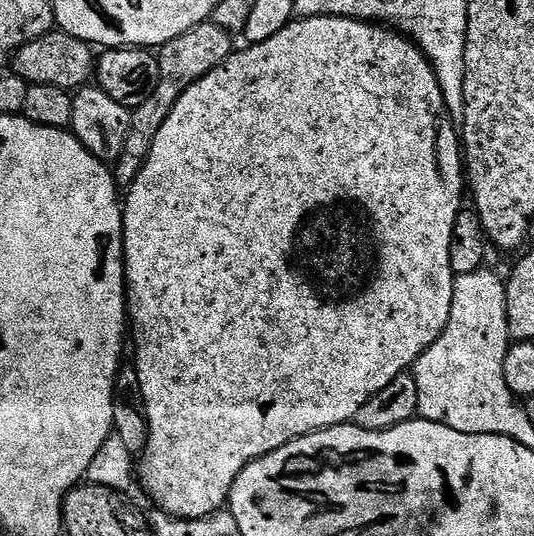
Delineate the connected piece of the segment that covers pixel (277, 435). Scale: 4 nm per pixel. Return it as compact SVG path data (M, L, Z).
M303 17L293 19L278 34L265 42L250 44L245 49L238 48L225 60L219 68L203 75L199 83L187 87L183 95L179 95L179 103L171 107L171 115L163 119L163 127L159 127L159 135L155 135L155 143L139 171L139 175L128 186L123 197L123 239L125 240L125 299L127 302L127 321L131 326L132 360L139 375L141 394L145 400L145 418L149 424L149 434L145 436L145 448L139 454L139 485L157 504L156 508L168 517L179 519L201 519L212 517L218 509L226 508L229 492L235 479L253 461L263 455L283 447L309 433L317 433L321 429L330 429L336 425L350 424L356 418L359 407L367 403L391 379L399 374L412 370L413 365L443 335L451 315L451 299L453 298L453 282L455 274L451 267L451 231L455 231L455 219L461 214L463 202L461 192L467 189L467 174L463 168L463 146L458 126L450 117L443 91L439 87L439 79L435 79L435 71L425 57L425 52L414 45L408 37L386 27L381 23L356 21L346 17Z

